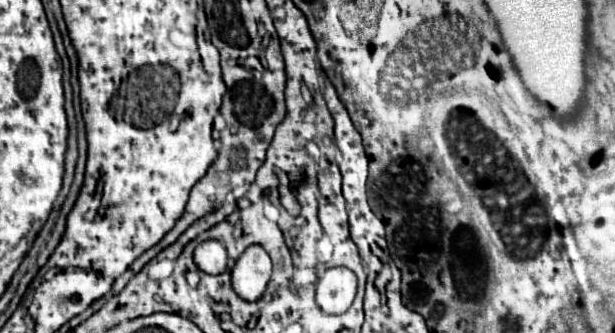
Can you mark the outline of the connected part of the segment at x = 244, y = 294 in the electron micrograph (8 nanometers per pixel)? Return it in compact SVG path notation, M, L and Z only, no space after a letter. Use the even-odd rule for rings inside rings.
M260 245L248 247L230 271L230 283L234 293L244 301L258 301L270 281L272 261Z

